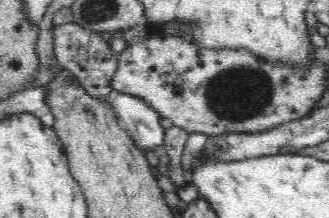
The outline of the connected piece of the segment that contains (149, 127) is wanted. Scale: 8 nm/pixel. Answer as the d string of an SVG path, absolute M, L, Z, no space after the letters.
M112 91L109 104L128 132L136 148L155 150L166 142L166 129L161 125L162 116L147 102L131 94Z

